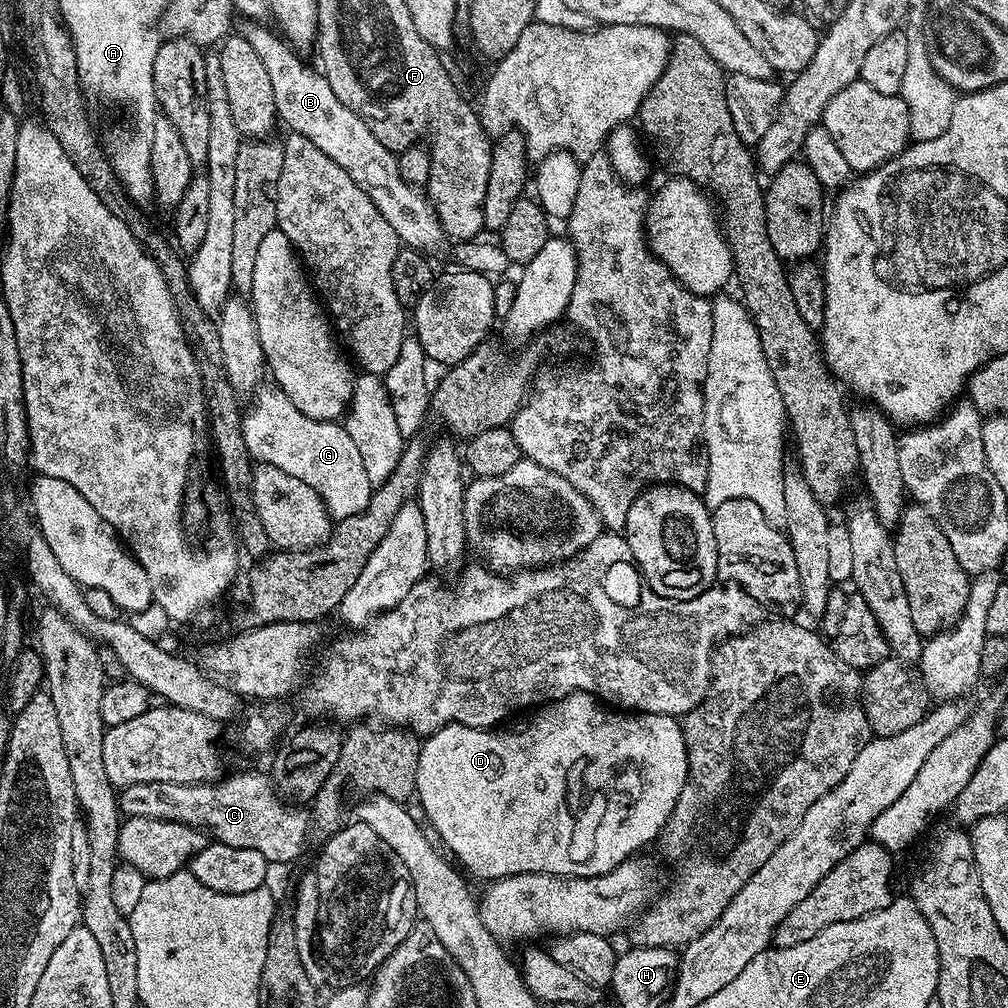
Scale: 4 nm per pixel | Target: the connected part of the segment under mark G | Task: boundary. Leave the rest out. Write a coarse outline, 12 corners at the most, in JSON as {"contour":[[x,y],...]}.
{"contour":[[261,387],[241,428],[253,461],[306,482],[337,521],[374,485],[343,423]]}

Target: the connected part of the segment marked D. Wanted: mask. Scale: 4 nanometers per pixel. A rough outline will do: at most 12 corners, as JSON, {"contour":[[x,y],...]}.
{"contour":[[591,692],[420,745],[484,882],[597,876],[668,824],[675,716]]}

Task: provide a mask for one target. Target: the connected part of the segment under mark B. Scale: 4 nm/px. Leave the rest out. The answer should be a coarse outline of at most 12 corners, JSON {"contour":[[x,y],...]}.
{"contour":[[244,35],[279,123],[310,138],[374,202],[405,249],[446,237],[397,153],[279,35]]}

